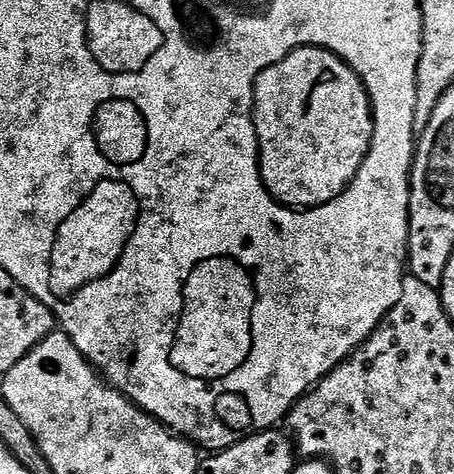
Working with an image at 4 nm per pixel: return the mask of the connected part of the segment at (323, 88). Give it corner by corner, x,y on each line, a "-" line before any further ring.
299,47
287,57
280,59
274,66
265,67
256,79
253,90
253,125
256,126
256,140
258,160
260,162
261,181
265,189
286,207
298,210
316,208
319,205
329,204
346,189
346,186
354,180
355,174
361,166
366,154
369,152
371,138
373,137
373,114
370,106
369,95
362,84
362,80
345,60
338,58
331,51
319,47

